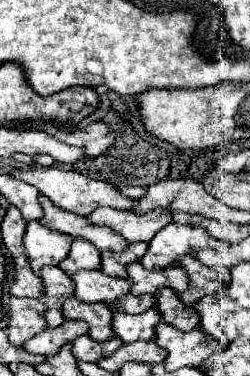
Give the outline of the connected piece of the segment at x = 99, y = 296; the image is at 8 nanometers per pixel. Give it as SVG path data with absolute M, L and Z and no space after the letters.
M78 271L72 275L76 291L74 297L84 303L116 303L122 295L128 295L132 289L130 279L108 277L102 271Z

